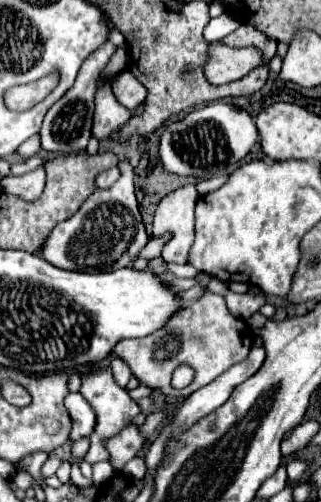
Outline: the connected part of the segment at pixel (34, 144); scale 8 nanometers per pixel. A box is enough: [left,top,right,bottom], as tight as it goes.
[18,134,40,158]

